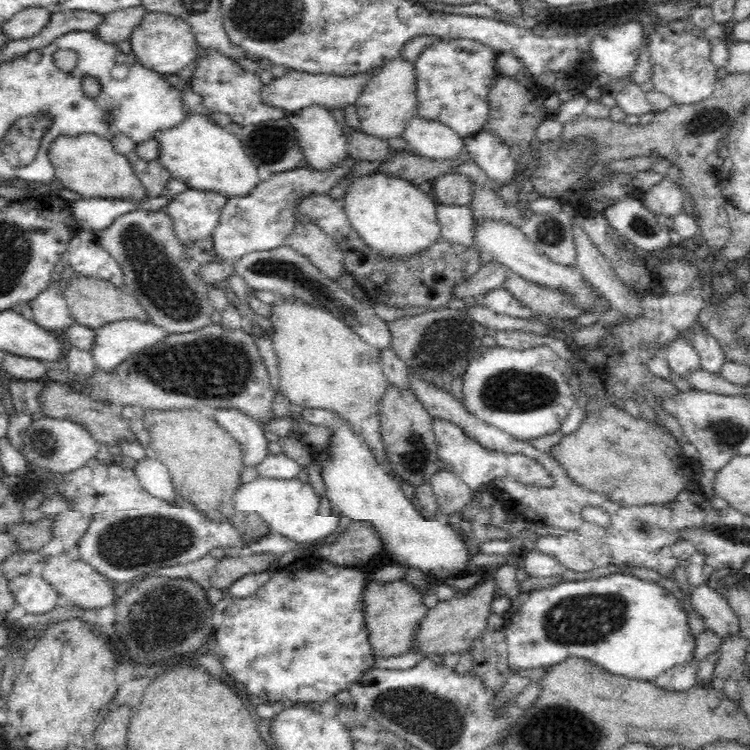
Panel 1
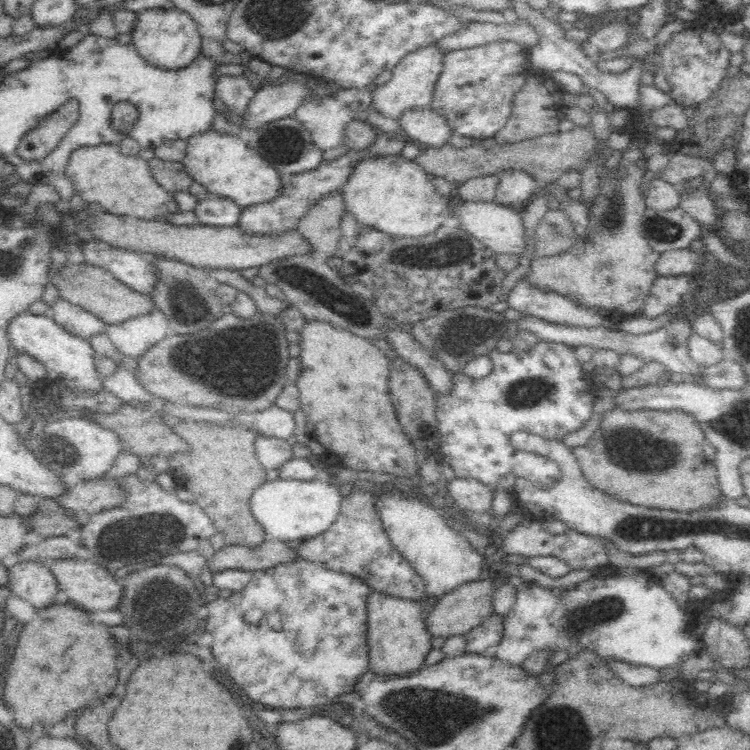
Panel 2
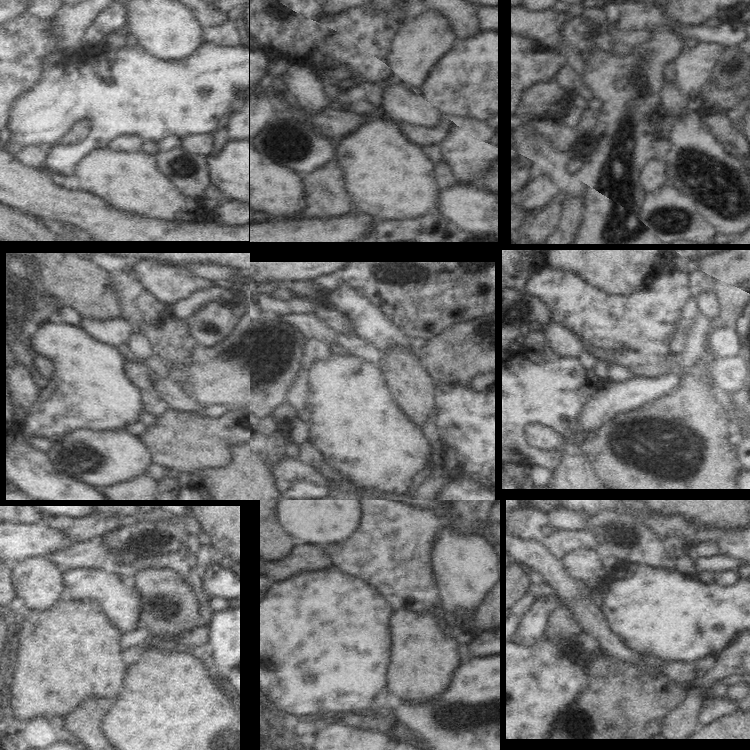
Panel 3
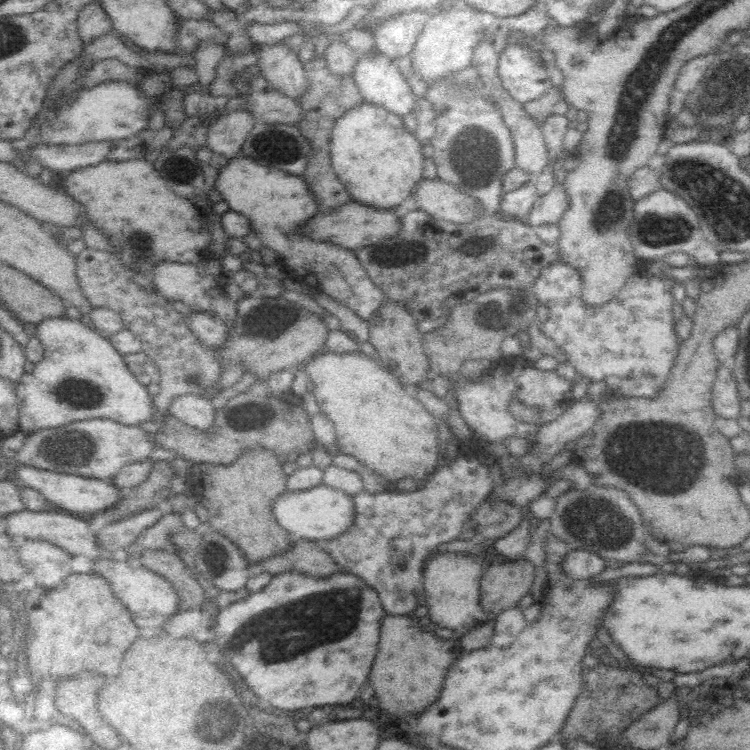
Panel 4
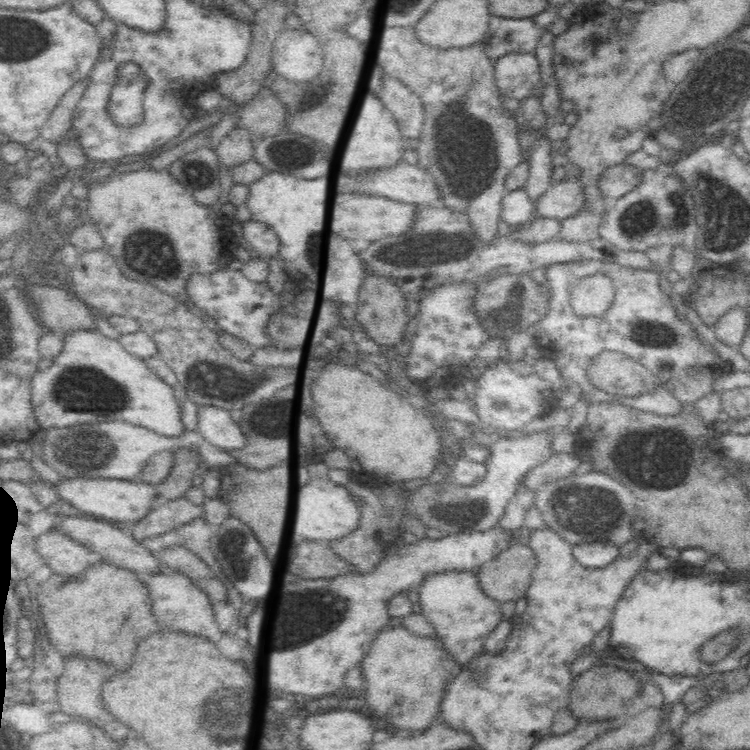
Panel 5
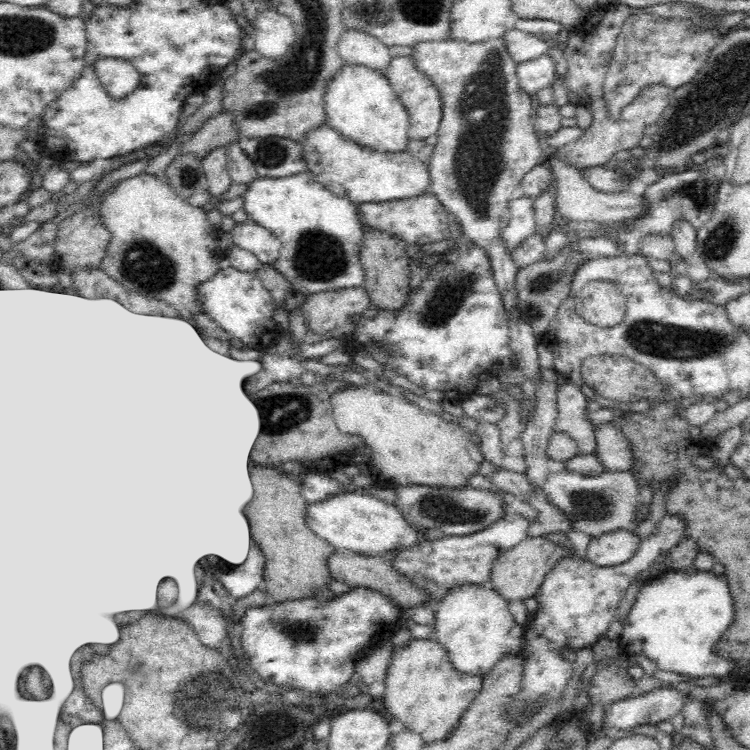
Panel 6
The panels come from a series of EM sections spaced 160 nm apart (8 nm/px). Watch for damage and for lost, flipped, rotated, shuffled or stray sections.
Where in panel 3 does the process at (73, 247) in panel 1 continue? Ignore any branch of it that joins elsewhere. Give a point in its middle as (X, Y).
(168, 284)

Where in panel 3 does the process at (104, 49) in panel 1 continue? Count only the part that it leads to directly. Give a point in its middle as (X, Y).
(125, 91)

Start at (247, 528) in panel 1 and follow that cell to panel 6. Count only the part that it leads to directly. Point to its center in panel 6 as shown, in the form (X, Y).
(296, 560)

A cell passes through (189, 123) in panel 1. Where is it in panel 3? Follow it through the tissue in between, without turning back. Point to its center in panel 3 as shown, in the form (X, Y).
(244, 175)

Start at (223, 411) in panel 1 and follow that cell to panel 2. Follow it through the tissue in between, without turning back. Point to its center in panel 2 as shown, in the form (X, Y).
(272, 453)

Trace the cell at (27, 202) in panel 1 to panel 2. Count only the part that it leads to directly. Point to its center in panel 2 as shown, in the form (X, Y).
(9, 262)

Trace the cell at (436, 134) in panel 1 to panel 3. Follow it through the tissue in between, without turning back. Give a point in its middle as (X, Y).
(400, 104)

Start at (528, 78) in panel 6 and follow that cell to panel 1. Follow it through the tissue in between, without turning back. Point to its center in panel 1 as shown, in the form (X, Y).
(453, 77)

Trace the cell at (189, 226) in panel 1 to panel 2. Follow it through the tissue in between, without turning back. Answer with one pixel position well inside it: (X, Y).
(213, 212)

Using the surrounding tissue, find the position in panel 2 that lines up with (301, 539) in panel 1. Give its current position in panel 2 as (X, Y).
(290, 538)

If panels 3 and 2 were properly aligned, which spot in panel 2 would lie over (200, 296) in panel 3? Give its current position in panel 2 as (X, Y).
(187, 288)

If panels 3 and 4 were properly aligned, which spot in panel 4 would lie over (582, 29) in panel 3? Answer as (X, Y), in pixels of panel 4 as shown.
(579, 41)

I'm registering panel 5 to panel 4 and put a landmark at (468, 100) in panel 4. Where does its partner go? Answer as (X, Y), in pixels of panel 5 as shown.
(457, 98)

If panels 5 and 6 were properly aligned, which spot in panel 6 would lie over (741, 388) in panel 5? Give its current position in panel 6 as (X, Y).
(745, 389)

